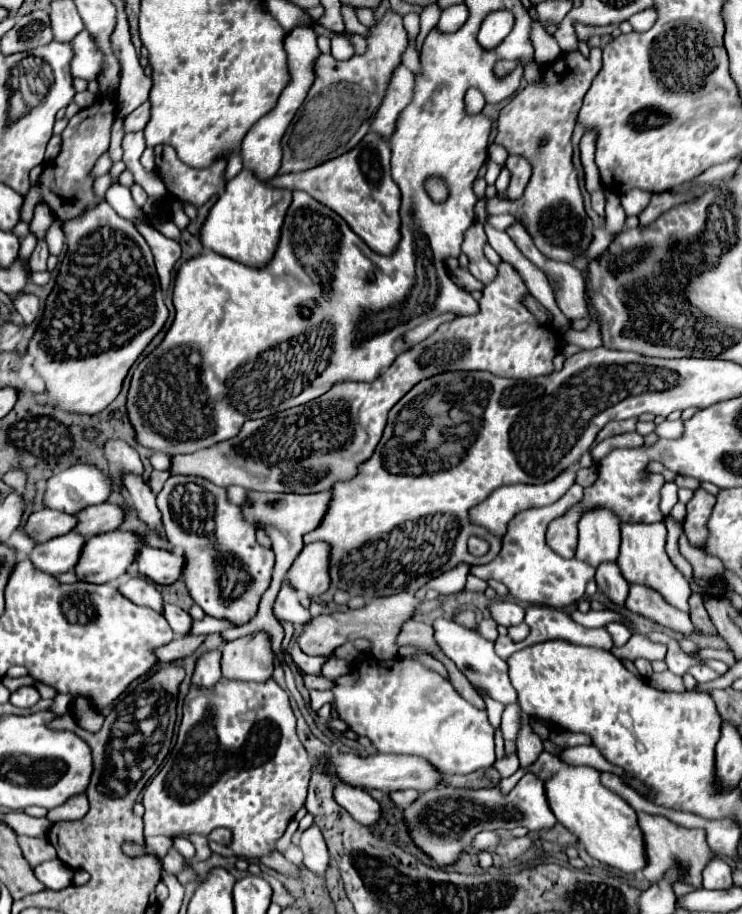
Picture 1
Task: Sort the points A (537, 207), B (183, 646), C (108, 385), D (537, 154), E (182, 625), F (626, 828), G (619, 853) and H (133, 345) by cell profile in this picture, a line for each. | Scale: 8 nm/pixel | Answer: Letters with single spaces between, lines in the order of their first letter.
A D
B
C H
E
F G

